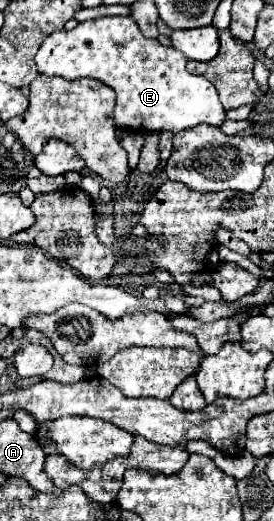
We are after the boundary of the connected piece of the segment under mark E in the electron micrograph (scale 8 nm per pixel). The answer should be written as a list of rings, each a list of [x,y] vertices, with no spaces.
[[[101,16],[77,24],[73,30],[49,34],[35,54],[37,72],[67,80],[93,78],[117,94],[113,120],[129,132],[181,132],[197,124],[221,126],[227,116],[215,86],[187,72],[185,54],[145,38],[131,16]]]

